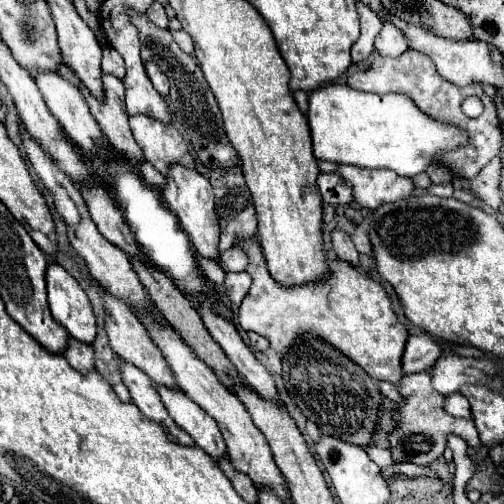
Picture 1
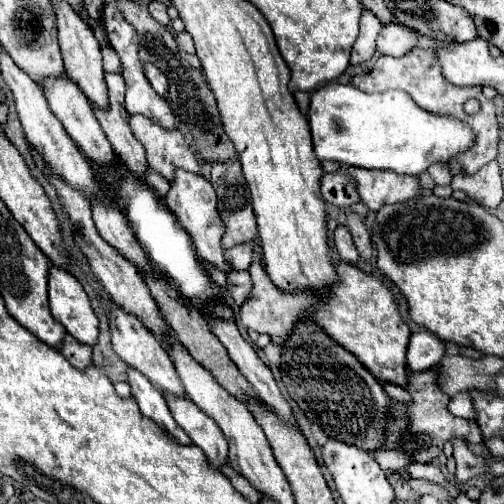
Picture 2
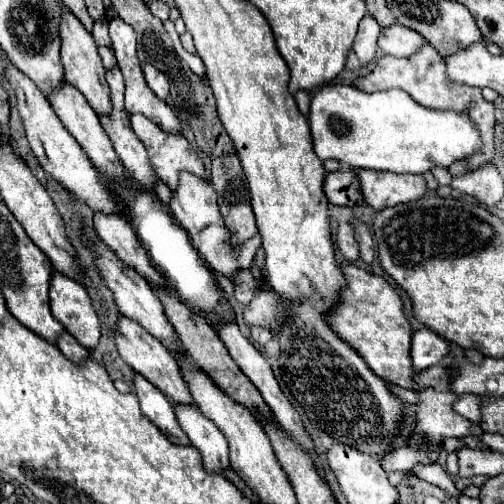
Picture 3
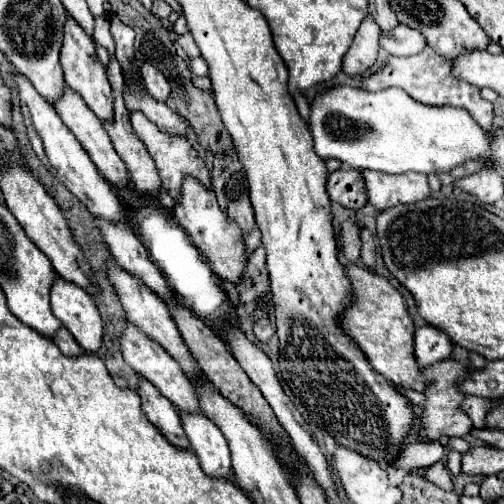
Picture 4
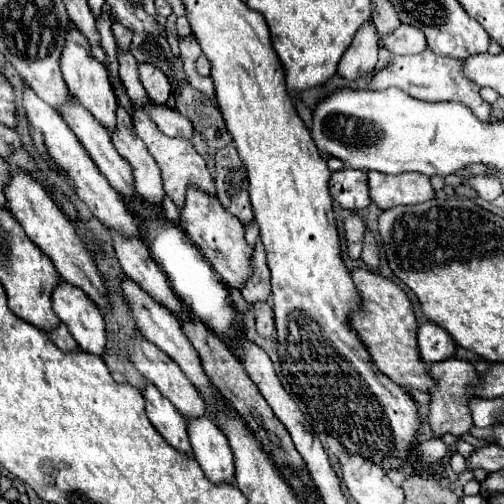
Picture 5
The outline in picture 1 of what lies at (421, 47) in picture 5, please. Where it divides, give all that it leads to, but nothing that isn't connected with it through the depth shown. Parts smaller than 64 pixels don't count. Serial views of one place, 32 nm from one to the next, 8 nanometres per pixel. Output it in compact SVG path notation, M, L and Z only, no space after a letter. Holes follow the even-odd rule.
M386 22L382 32L376 36L374 46L376 46L376 52L382 56L400 56L410 48L410 42L400 28Z

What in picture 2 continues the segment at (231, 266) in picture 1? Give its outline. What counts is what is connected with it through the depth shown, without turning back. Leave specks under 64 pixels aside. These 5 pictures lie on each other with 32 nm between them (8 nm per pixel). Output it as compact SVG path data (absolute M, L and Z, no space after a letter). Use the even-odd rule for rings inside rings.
M258 238L252 240L252 242L244 242L244 244L238 244L234 248L228 250L228 260L232 260L232 266L234 270L248 270L250 262L252 262L252 252L254 248L258 246Z

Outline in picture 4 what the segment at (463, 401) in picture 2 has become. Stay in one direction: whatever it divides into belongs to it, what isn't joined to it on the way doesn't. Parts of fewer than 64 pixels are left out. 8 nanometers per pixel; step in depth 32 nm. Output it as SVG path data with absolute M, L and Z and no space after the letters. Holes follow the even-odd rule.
M468 396L466 402L462 404L462 408L466 408L466 412L472 418L476 428L484 428L486 426L486 416L492 412L494 406L498 406L498 402L500 400L484 400L484 398Z

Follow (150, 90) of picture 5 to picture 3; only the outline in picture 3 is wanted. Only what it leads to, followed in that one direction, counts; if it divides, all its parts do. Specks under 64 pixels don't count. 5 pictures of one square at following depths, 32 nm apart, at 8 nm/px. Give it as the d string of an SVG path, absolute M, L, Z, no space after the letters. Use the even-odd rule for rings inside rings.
M144 64L144 66L142 66L142 72L144 72L144 78L146 78L148 88L150 88L160 100L166 100L166 96L168 96L168 80L164 78L164 74L162 74L160 70L156 70L152 64Z

